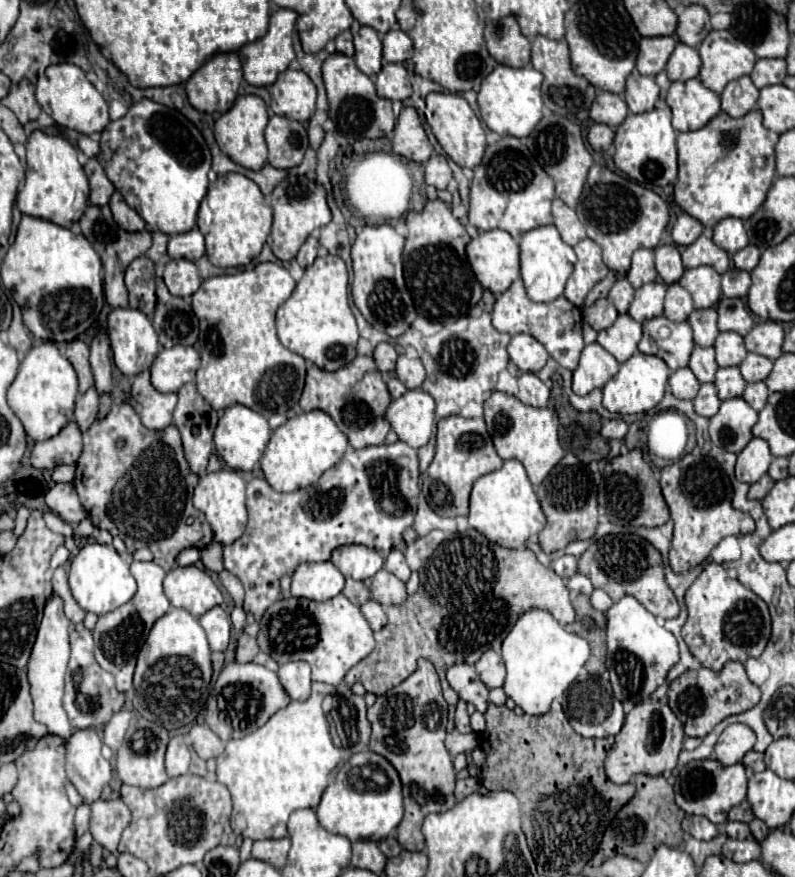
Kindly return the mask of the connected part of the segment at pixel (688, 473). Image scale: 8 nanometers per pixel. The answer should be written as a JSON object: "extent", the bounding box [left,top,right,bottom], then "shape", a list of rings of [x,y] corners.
{"extent":[661,454,755,572],"shape":[[[687,454],[679,462],[665,466],[661,470],[661,490],[669,506],[671,520],[675,522],[673,540],[669,550],[669,566],[673,572],[685,572],[699,566],[709,552],[725,536],[743,536],[755,530],[755,522],[749,514],[739,512],[731,506],[733,488],[729,488],[729,478],[723,468],[709,456],[695,458]]]}

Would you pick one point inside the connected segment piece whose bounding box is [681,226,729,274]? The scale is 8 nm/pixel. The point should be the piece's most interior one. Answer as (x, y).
(702, 251)

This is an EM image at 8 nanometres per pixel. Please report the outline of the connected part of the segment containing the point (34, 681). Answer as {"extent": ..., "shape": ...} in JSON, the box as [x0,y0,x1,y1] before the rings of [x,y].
{"extent":[29,594,71,740],"shape":[[[53,594],[45,606],[45,616],[37,632],[37,640],[33,644],[33,652],[29,658],[29,686],[31,686],[31,698],[35,706],[35,718],[37,722],[45,724],[49,734],[57,734],[63,740],[69,738],[71,724],[67,720],[67,714],[61,706],[63,698],[63,676],[69,662],[69,620],[63,614],[63,602],[57,594]]]}

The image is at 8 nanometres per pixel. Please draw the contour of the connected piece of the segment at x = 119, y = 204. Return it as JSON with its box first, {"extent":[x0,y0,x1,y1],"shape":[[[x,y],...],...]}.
{"extent":[109,192,145,232],"shape":[[[115,192],[115,194],[111,196],[111,200],[109,200],[109,208],[111,208],[111,212],[113,212],[115,222],[117,222],[123,230],[139,232],[139,230],[145,228],[143,218],[141,218],[133,208],[127,206],[127,202],[121,198],[121,194]]]}

